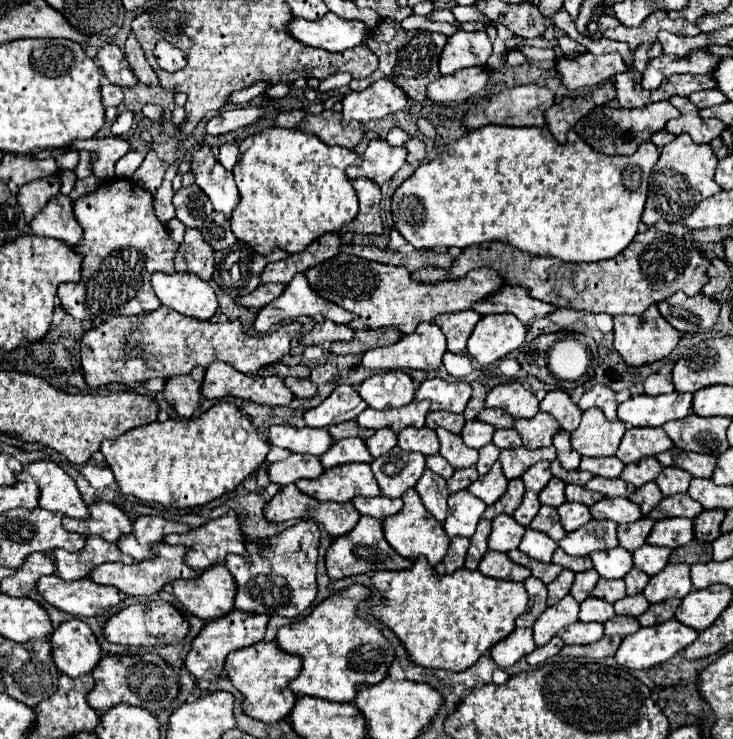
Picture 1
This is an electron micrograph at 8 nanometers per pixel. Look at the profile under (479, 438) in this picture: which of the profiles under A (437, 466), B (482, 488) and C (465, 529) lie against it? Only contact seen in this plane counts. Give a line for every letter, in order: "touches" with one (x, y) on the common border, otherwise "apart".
A: apart
B: apart
C: apart

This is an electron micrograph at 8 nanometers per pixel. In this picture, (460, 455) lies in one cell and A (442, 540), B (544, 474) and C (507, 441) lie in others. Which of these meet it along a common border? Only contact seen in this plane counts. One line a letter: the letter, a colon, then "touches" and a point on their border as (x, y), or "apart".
A: apart
B: apart
C: apart

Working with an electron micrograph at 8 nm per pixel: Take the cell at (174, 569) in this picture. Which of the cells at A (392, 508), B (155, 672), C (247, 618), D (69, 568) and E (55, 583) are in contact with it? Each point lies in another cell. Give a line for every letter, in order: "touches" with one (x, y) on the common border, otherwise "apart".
A: apart
B: apart
C: apart
D: touches (112, 561)
E: touches (107, 584)

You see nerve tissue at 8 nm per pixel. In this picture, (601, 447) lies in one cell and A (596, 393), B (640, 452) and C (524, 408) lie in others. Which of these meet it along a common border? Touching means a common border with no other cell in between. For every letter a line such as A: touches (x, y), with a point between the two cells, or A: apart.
A: touches (602, 411)
B: touches (620, 440)
C: apart

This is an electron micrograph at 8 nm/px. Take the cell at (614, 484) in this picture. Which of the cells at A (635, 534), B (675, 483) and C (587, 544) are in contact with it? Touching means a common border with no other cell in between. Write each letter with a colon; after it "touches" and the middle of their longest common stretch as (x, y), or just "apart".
A: apart
B: apart
C: apart

